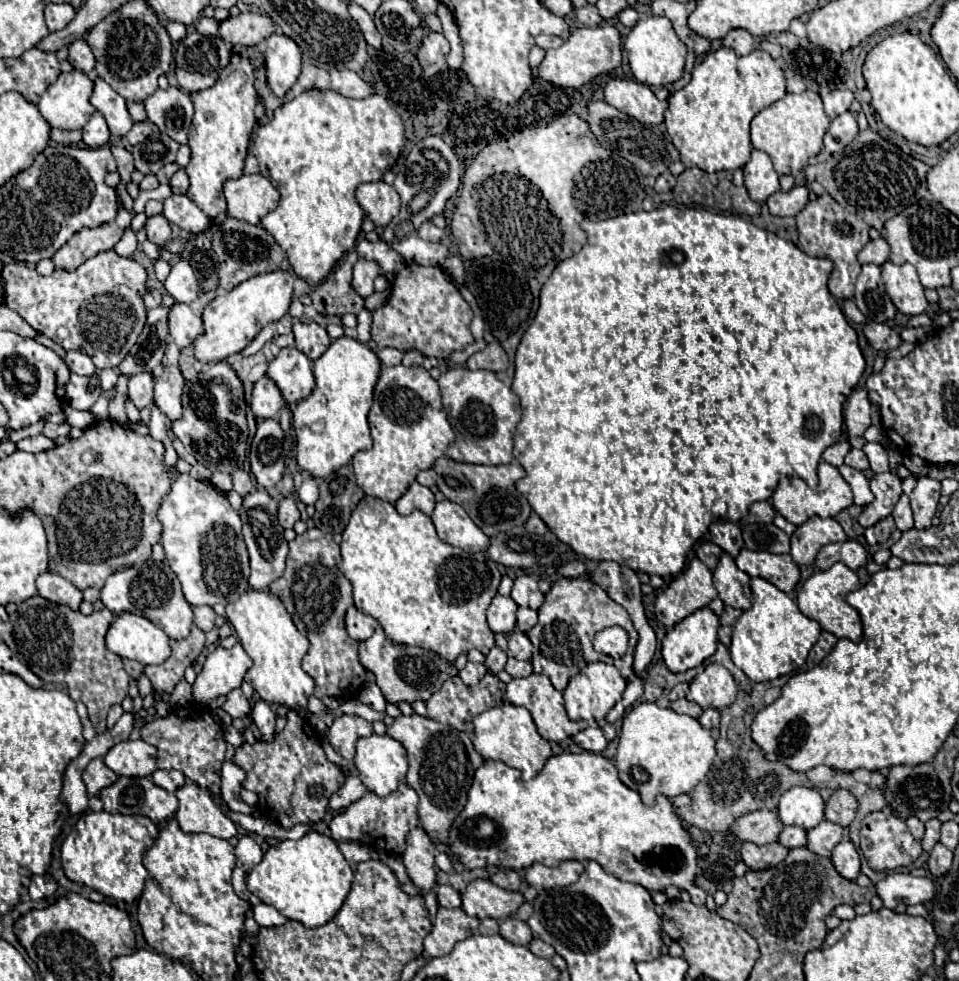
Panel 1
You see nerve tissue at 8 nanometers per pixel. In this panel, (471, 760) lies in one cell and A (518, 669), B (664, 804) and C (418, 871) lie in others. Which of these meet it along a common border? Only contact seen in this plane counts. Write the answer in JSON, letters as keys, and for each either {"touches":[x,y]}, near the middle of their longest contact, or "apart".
{"A":"apart","B":{"touches":[465,804]},"C":{"touches":[426,833]}}

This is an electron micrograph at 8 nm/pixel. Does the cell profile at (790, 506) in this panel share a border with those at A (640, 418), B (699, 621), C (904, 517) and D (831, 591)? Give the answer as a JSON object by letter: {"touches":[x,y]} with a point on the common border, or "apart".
{"A":{"touches":[801,479]},"B":"apart","C":"apart","D":"apart"}

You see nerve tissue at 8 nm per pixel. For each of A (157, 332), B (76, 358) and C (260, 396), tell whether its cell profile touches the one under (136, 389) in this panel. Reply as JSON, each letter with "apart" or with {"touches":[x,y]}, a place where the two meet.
{"A":{"touches":[141,372]},"B":"apart","C":"apart"}

